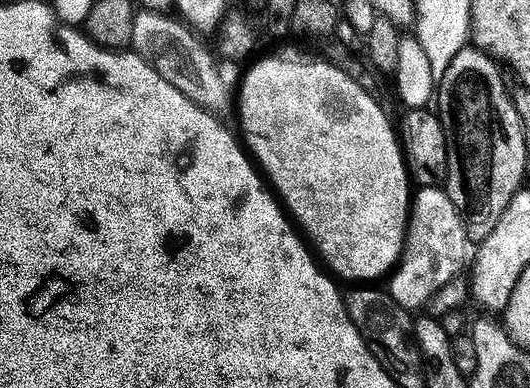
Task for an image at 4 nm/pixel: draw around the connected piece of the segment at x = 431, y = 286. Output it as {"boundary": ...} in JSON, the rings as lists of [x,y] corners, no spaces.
{"boundary":[[[440,186],[421,187],[417,192],[413,199],[413,220],[409,222],[405,251],[390,278],[391,285],[387,287],[392,299],[412,313],[424,310],[442,289],[448,288],[464,267],[466,270],[471,255],[465,221],[451,203],[448,192]]]}

